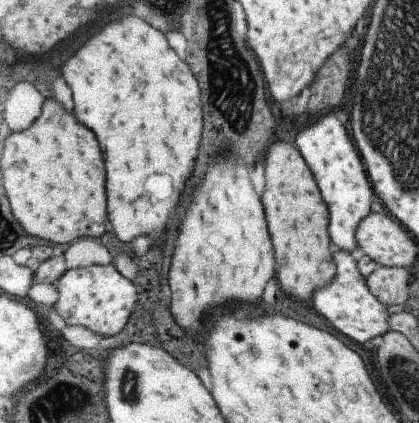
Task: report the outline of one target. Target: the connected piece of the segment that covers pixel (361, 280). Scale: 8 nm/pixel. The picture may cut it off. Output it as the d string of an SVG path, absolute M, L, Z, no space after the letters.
M334 248L332 259L336 265L336 275L330 283L313 292L312 307L317 314L326 318L327 322L345 338L363 344L374 336L381 336L389 330L386 306L379 302L370 292L366 285L366 278L358 271L355 260L345 254L345 251Z

